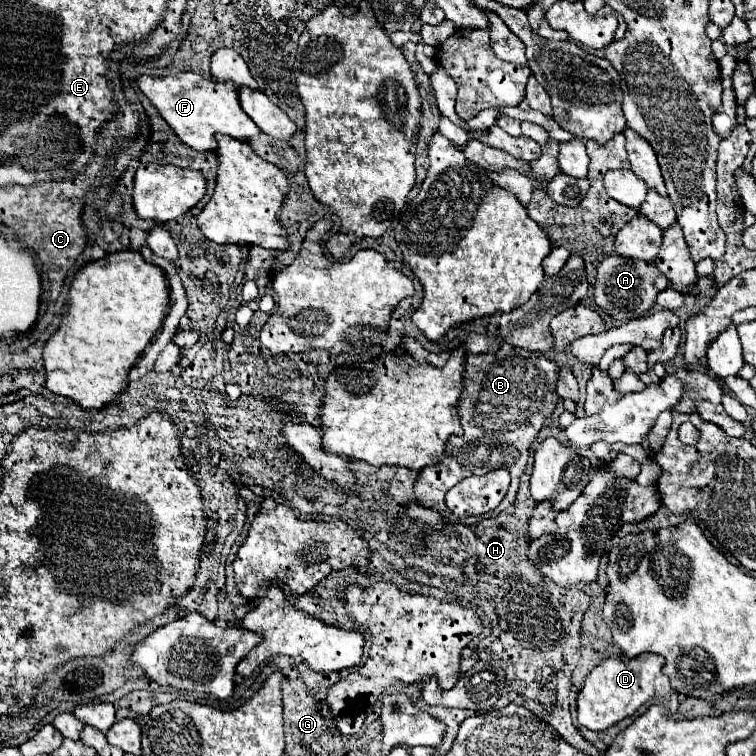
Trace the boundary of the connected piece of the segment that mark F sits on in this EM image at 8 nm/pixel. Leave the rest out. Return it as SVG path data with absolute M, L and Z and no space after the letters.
M176 74L168 78L138 78L138 88L152 100L160 116L176 132L176 136L190 148L198 152L214 152L218 148L216 134L228 134L236 140L250 140L260 134L258 126L242 110L238 98L238 86L234 82L214 82L206 80L200 74Z

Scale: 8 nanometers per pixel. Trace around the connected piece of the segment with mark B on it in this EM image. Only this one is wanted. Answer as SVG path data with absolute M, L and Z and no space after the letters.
M502 342L496 352L468 356L464 394L458 408L464 436L450 436L446 444L446 458L440 464L426 466L418 472L418 482L414 488L418 502L446 516L448 512L444 504L444 494L452 486L474 474L488 474L498 468L508 468L510 476L514 476L510 484L512 504L518 492L520 476L526 470L528 448L558 404L556 380L558 366L552 360L538 352L518 350L508 342Z

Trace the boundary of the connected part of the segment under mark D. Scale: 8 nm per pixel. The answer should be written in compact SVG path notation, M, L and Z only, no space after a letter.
M640 654L636 658L606 658L588 674L582 690L578 692L578 722L590 730L606 730L654 698L664 698L668 704L672 704L672 712L676 712L678 692L670 686L668 676L662 676L662 666L664 658L656 654Z

